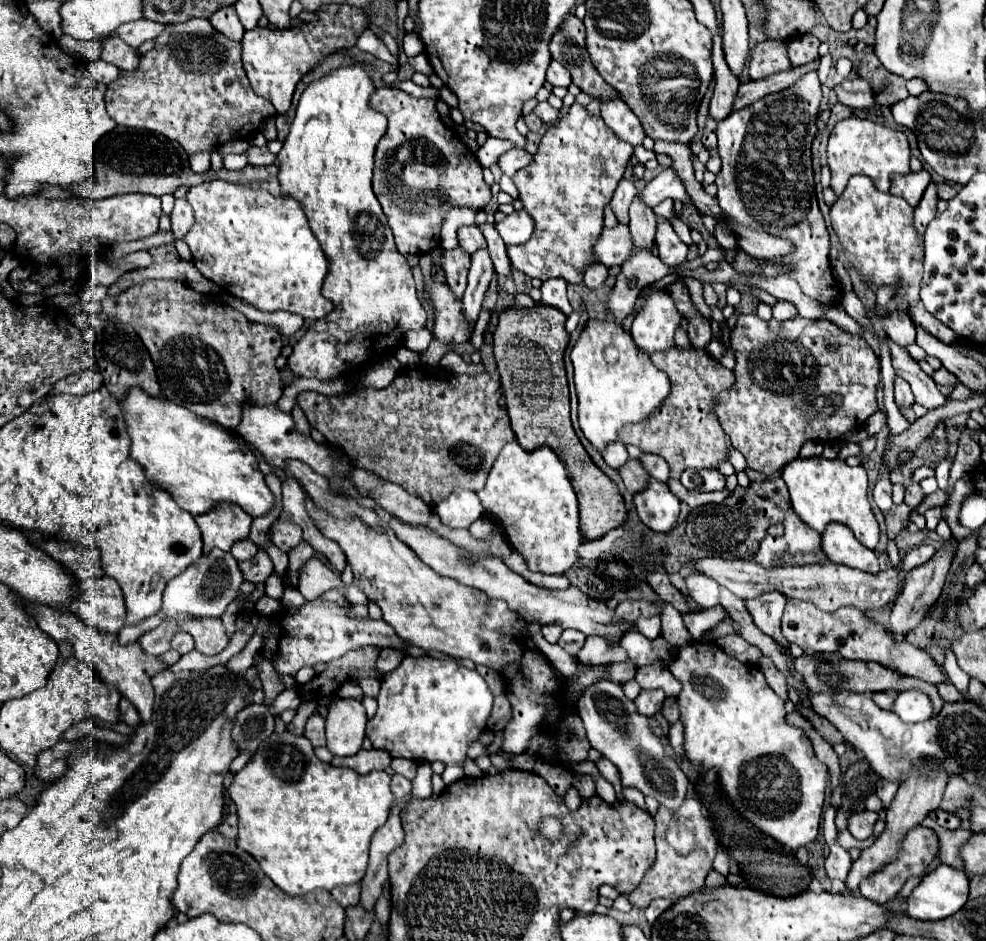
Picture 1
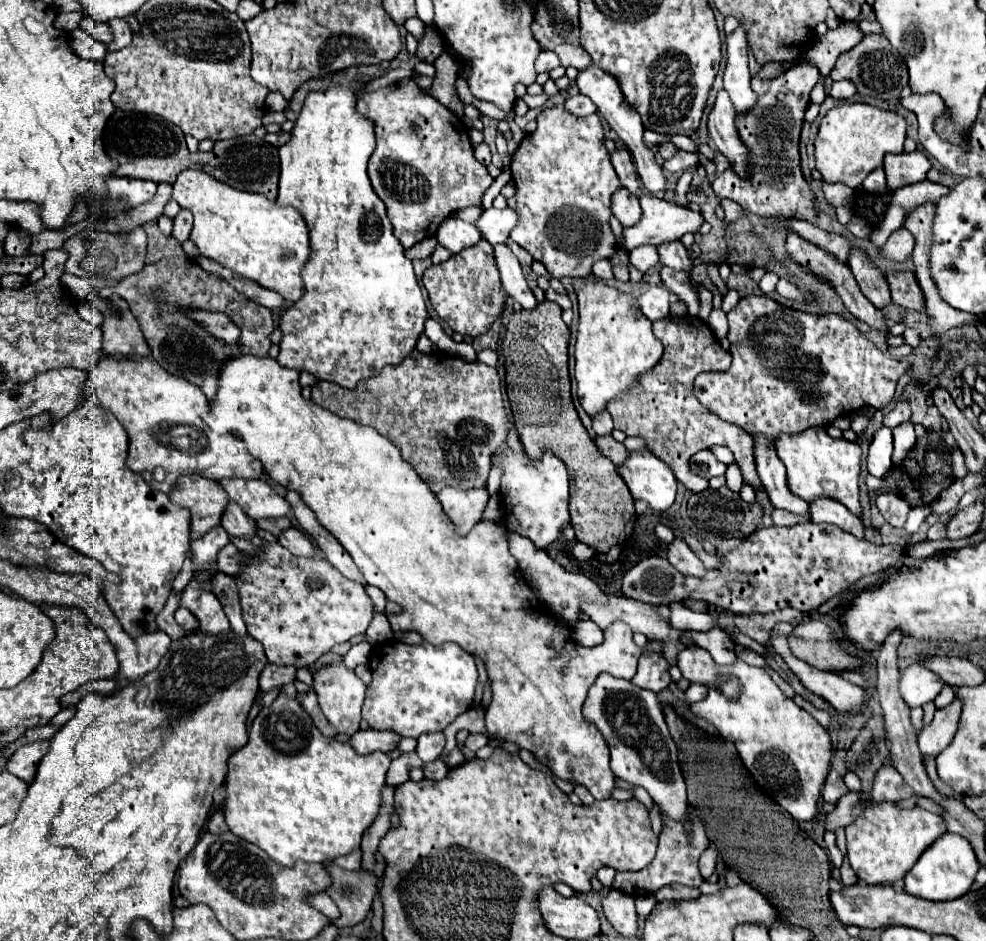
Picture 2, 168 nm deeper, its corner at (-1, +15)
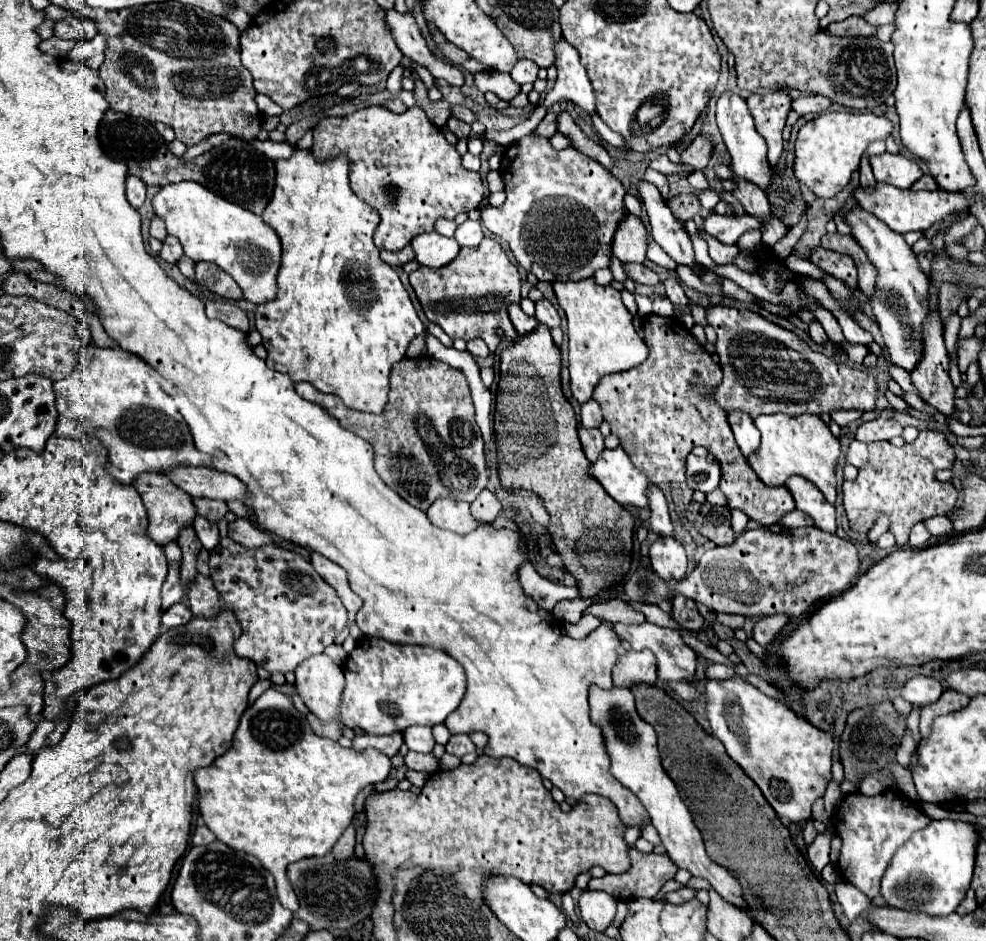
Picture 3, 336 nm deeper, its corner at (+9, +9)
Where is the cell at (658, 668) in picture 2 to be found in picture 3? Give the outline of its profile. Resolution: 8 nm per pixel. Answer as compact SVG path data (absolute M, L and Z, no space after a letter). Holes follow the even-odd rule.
M629 649L625 655L617 659L613 667L615 687L629 687L631 683L639 683L639 681L649 685L657 681L657 661L649 649L645 651Z

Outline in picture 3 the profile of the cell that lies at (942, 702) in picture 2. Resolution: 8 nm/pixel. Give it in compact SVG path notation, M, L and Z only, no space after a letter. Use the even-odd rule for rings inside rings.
M913 707L913 711L909 713L907 729L909 729L909 733L913 735L915 741L921 741L921 735L919 735L919 709L917 707Z

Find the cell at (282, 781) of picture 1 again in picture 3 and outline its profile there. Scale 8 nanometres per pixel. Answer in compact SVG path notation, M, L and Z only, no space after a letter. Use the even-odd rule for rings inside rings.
M267 689L251 707L241 715L241 723L233 735L233 743L225 755L217 757L211 765L193 773L197 785L199 813L213 835L235 851L245 851L257 857L267 871L273 873L276 896L290 911L299 909L299 902L286 875L289 863L305 857L321 857L333 849L345 827L355 817L355 797L369 783L383 781L391 771L391 759L377 749L345 749L337 741L317 737L303 713L299 713L291 697Z

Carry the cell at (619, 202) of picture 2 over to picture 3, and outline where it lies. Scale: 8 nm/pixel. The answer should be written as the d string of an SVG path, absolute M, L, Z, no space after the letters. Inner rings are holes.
M627 213L613 239L613 255L623 263L643 263L647 253L647 231L639 217Z

